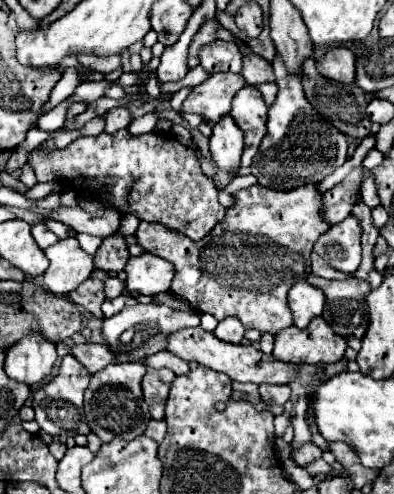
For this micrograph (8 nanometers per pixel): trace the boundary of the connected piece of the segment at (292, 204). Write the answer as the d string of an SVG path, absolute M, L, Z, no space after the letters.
M255 184L231 196L233 206L227 208L225 218L213 228L213 232L209 232L209 236L197 242L189 240L183 234L171 234L171 230L157 222L139 222L135 238L145 252L157 254L175 266L171 292L187 300L193 310L213 314L217 320L237 316L245 328L255 328L261 334L277 334L293 324L291 310L287 306L287 292L293 284L305 280L311 274L309 254L317 238L329 228L329 224L319 218L321 194L317 192L315 184L307 184L289 192Z

